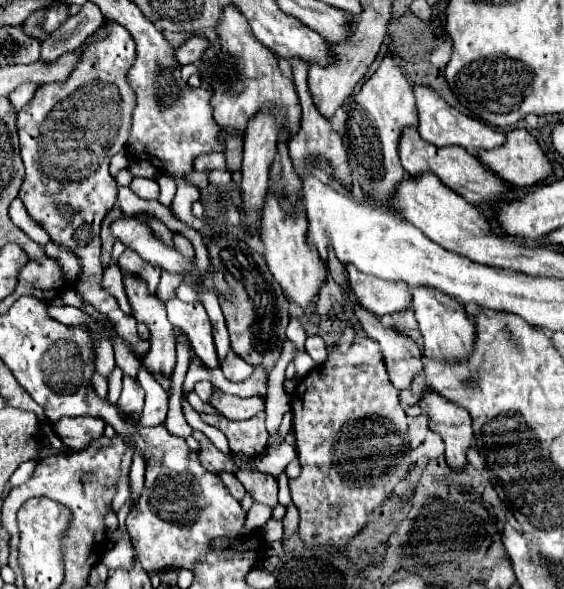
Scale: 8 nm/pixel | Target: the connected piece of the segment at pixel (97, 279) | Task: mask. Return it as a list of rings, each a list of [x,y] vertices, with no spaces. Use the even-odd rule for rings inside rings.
[[[104,20],[100,28],[106,36],[86,44],[70,76],[64,82],[40,86],[34,98],[18,112],[20,154],[26,166],[19,198],[50,240],[65,246],[80,260],[82,276],[76,282],[76,294],[106,318],[98,332],[110,340],[114,330],[114,334],[130,342],[130,348],[142,360],[150,344],[136,334],[136,320],[126,316],[118,300],[102,288],[100,260],[100,224],[118,200],[118,184],[110,176],[108,164],[122,150],[122,138],[128,136],[134,108],[134,92],[126,82],[126,72],[134,64],[136,46],[130,32],[118,22]],[[54,202],[70,202],[70,206],[78,206],[78,214],[62,218]]]

